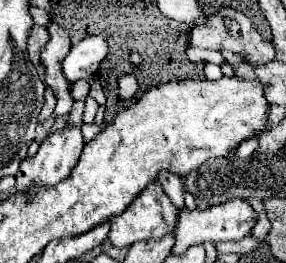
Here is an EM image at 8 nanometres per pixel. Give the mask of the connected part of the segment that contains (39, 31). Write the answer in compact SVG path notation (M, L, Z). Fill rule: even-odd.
M34 26L32 28L32 36L28 42L28 52L30 52L30 60L34 66L40 66L40 52L42 48L48 44L48 30L44 26Z

